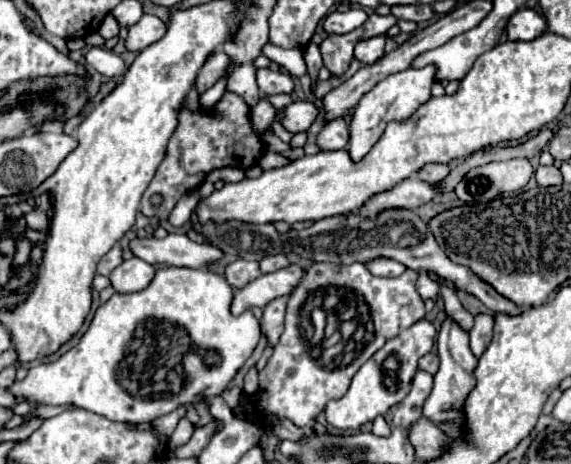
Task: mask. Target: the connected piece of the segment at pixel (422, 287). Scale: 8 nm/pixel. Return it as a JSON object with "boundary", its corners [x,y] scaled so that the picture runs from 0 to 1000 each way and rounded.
{"boundary":[[[734,584],[734,601],[730,601],[727,619],[741,644],[762,644],[769,631],[769,614],[748,593],[748,584]]]}

